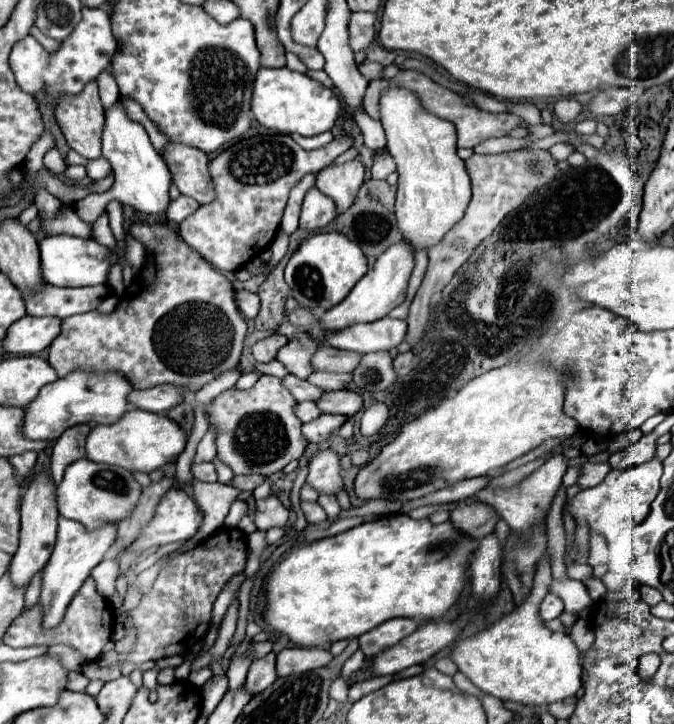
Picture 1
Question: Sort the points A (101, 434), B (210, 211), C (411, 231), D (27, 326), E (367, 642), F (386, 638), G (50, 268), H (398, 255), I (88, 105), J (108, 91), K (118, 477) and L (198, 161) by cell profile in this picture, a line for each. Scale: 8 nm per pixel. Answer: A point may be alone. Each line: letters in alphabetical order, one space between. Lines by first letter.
A
B
C
D
E F
G
H
I
J
K
L

